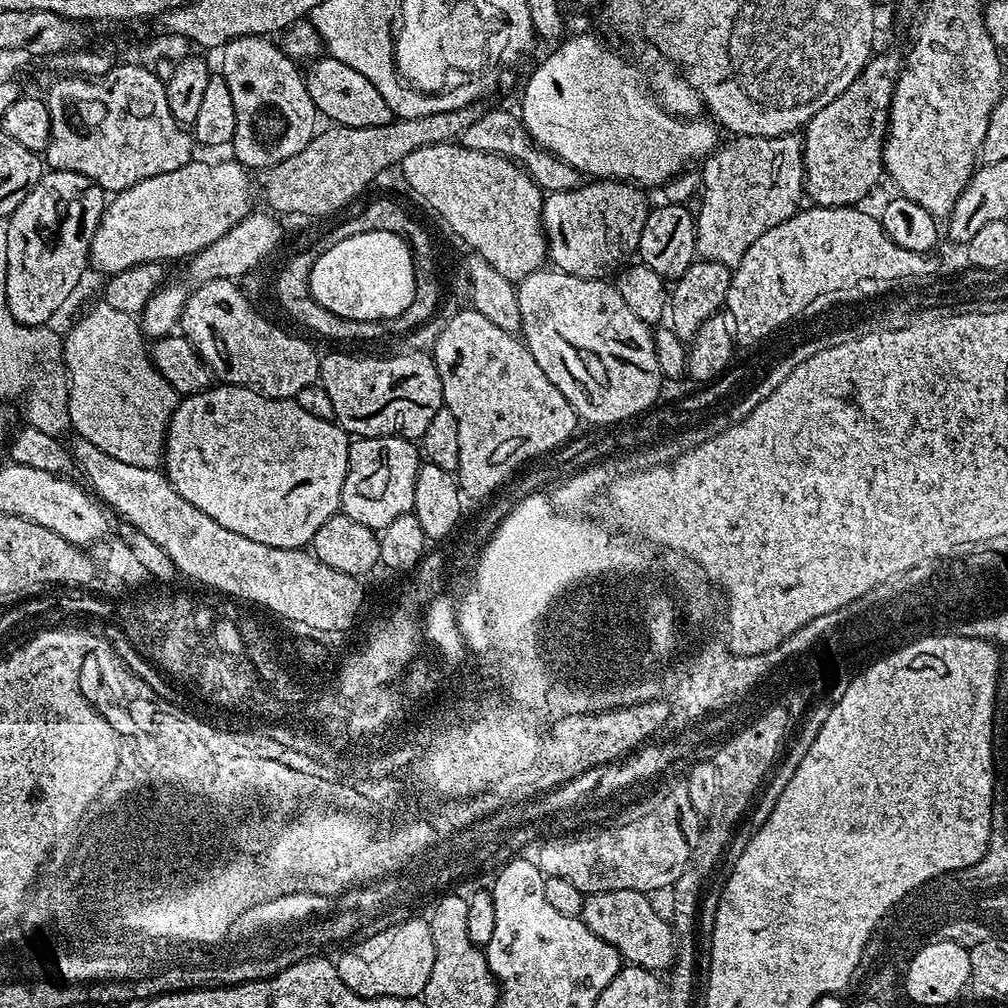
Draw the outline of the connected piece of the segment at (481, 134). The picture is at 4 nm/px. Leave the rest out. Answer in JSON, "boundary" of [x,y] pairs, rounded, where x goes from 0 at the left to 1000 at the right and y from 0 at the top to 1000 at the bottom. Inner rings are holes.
{"boundary":[[[490,107],[486,111],[479,110],[474,121],[470,121],[459,130],[454,141],[459,147],[508,159],[541,192],[554,188],[569,188],[577,181],[577,172],[569,169],[565,161],[558,161],[558,157],[554,157],[549,151],[534,145],[534,141],[530,141],[519,119],[509,108],[508,111],[504,107]]]}

